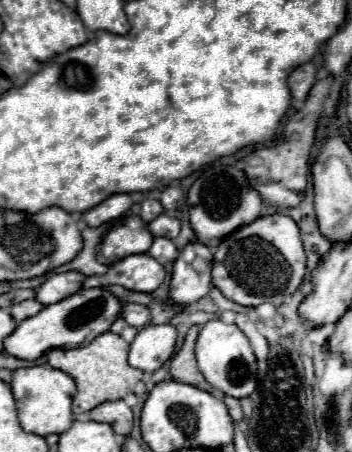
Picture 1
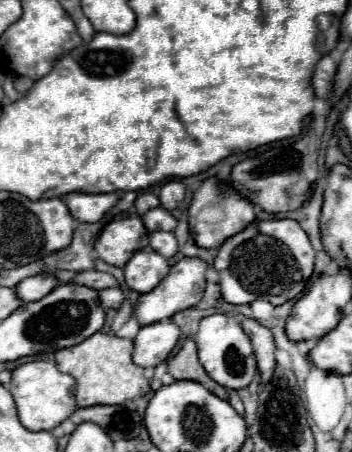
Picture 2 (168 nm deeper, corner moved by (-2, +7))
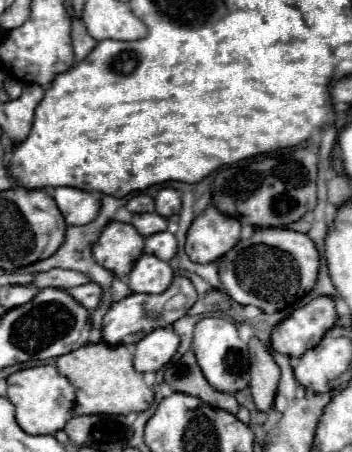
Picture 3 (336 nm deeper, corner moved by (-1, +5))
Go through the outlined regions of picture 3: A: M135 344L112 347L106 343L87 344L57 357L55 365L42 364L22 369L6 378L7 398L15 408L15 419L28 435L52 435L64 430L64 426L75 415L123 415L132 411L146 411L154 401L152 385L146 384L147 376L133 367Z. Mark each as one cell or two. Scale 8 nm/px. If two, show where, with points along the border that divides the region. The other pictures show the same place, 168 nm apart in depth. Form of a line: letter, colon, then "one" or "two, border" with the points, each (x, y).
A: two, border (55, 365), (75, 391), (72, 410), (74, 415)

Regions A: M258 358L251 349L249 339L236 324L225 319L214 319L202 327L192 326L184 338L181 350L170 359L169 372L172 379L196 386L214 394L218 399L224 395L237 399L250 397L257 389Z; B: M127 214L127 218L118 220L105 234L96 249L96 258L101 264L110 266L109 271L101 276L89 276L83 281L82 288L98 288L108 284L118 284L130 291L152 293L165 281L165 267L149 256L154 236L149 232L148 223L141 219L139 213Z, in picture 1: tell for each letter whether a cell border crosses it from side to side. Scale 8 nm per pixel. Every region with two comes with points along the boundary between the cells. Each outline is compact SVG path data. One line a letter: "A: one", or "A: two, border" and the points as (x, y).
A: two, border (200, 327), (193, 349), (198, 370), (223, 395)
B: two, border (147, 253), (132, 253), (109, 265)

